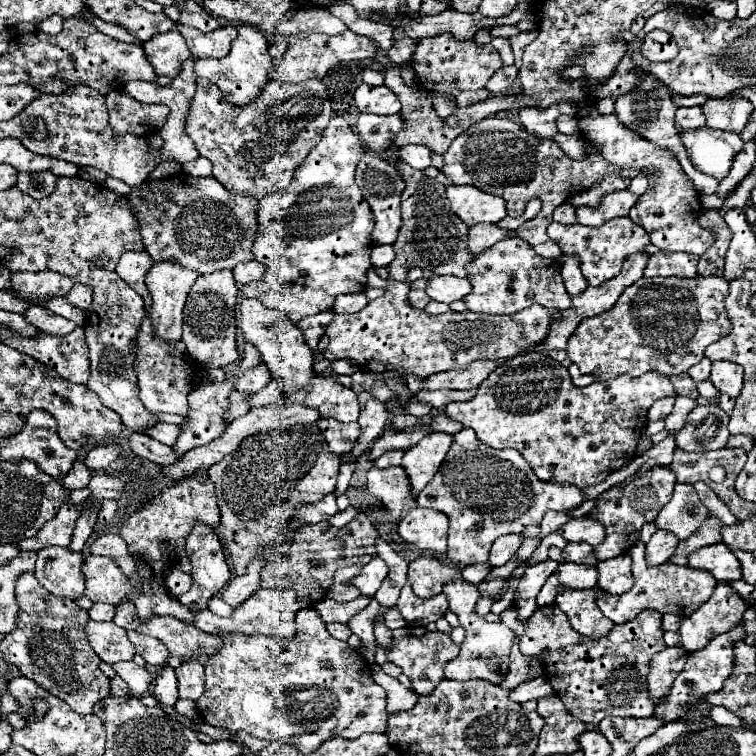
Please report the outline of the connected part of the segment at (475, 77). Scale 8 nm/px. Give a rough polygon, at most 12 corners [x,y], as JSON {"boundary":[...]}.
{"boundary":[[444,31],[416,43],[426,91],[482,89],[502,67],[492,45]]}

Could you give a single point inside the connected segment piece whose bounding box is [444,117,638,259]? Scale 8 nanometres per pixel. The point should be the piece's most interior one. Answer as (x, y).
(499, 156)

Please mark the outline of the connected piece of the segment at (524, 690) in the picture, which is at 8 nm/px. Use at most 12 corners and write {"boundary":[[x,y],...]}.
{"boundary":[[544,677],[518,685],[510,699],[524,703],[552,695]]}

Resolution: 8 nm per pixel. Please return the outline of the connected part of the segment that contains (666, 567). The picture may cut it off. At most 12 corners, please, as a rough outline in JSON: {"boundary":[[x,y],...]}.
{"boundary":[[642,541],[630,549],[634,587],[598,595],[614,623],[642,609],[686,617],[716,587],[708,571],[646,565]]}

